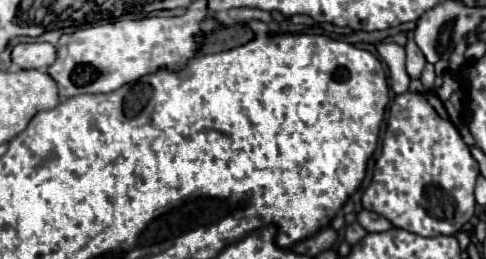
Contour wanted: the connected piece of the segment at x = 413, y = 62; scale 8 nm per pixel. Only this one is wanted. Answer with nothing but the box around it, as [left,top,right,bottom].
[406,31,426,79]

